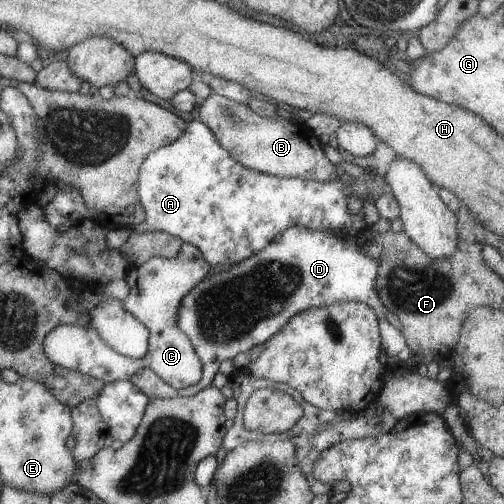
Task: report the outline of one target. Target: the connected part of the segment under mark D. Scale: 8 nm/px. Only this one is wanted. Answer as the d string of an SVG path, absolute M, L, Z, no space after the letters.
M289 226L283 232L277 232L259 252L232 264L227 270L205 276L181 298L177 326L188 336L201 360L201 376L195 384L174 389L146 369L135 372L129 381L149 399L190 397L212 384L212 377L223 360L232 359L239 352L247 353L253 346L262 344L297 312L344 300L361 302L373 310L381 344L380 371L383 376L396 372L401 363L409 361L410 352L400 330L385 320L388 310L381 304L375 288L377 268L377 260L357 248L353 235L342 231L327 234L327 231L309 230L305 226Z

